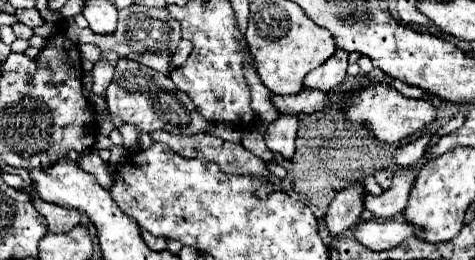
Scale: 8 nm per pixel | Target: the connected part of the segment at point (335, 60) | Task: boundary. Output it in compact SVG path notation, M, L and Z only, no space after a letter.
M336 50L332 58L328 58L320 68L312 70L306 76L306 88L318 88L322 92L334 90L346 78L346 66L348 66L348 52Z

